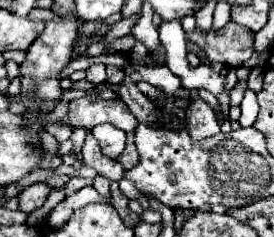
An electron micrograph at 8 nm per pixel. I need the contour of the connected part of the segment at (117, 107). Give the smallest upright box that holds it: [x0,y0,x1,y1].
[60,98,138,170]

